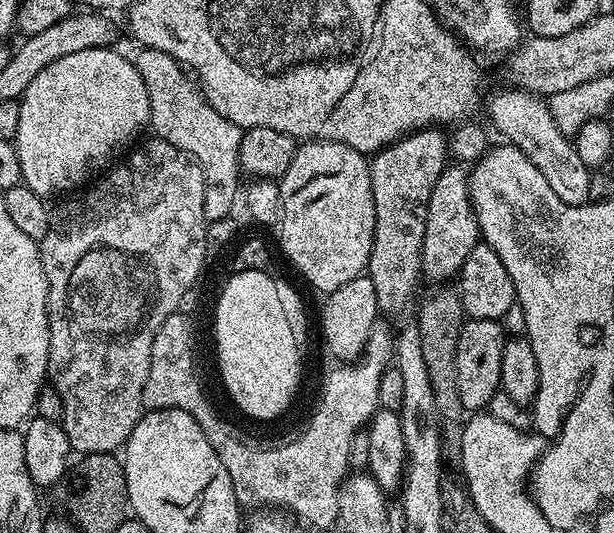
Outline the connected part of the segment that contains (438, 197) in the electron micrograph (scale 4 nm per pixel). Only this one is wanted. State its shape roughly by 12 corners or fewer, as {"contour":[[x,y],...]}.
{"contour":[[442,170],[424,231],[421,276],[457,278],[479,244],[470,178]]}

